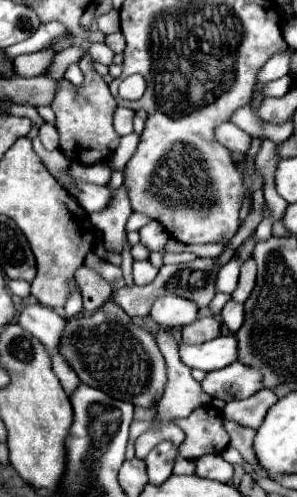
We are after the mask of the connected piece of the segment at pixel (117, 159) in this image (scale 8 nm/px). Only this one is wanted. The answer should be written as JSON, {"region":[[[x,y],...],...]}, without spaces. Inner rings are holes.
{"region":[[[132,132],[129,135],[122,136],[119,141],[117,150],[113,153],[109,161],[109,167],[112,170],[121,170],[130,160],[136,151],[139,143],[139,135]]]}

